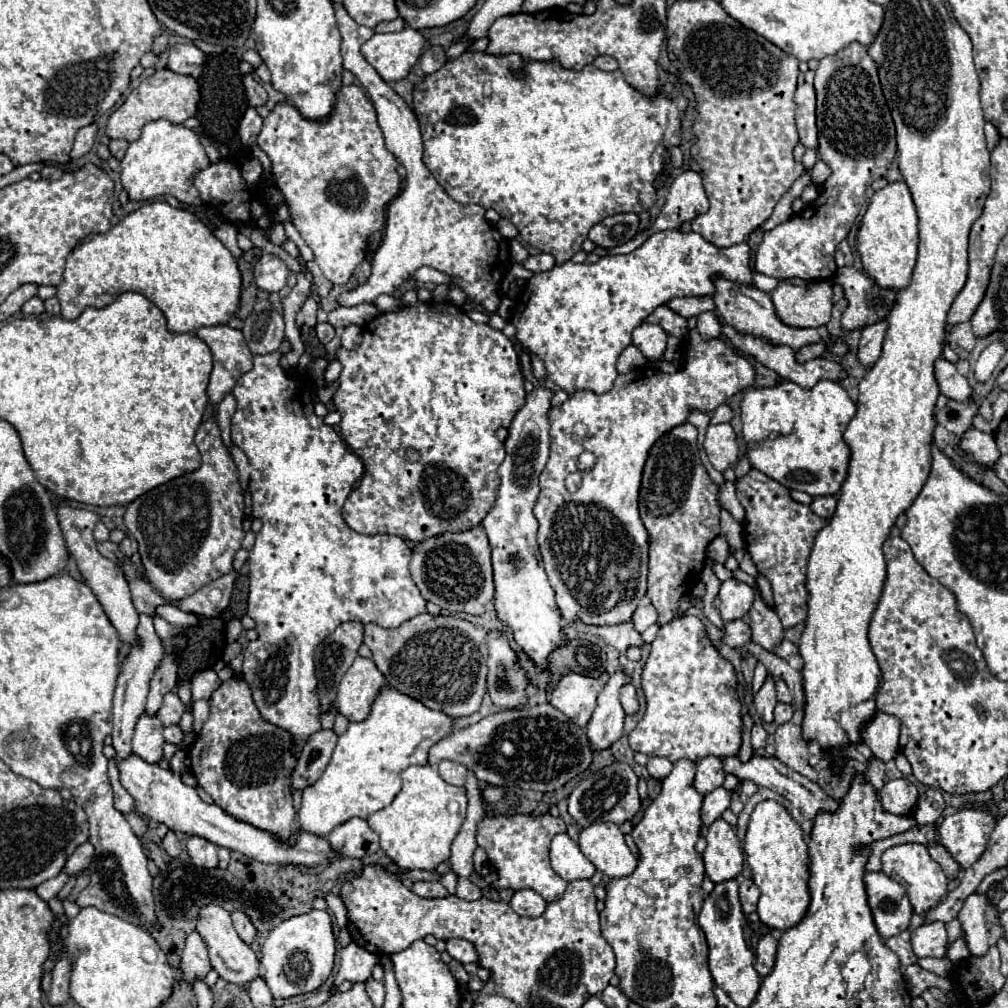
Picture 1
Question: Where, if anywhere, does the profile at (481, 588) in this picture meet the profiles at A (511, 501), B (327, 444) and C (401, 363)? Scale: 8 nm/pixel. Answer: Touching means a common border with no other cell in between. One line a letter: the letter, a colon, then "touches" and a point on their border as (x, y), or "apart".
A: touches (490, 560)
B: touches (413, 580)
C: touches (449, 531)

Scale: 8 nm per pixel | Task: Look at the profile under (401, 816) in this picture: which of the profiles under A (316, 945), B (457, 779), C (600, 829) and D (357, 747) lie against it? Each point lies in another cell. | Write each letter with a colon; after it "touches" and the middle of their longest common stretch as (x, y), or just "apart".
A: apart
B: touches (445, 780)
C: apart
D: touches (399, 790)

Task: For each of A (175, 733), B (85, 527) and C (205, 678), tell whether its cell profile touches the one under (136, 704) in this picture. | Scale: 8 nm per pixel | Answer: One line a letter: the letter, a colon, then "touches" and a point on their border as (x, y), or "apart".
A: apart
B: touches (136, 627)
C: apart

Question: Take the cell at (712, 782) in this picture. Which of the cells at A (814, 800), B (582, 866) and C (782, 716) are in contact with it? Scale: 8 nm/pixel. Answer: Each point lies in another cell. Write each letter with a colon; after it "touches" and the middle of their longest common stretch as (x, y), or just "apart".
A: touches (723, 766)
B: apart
C: apart

